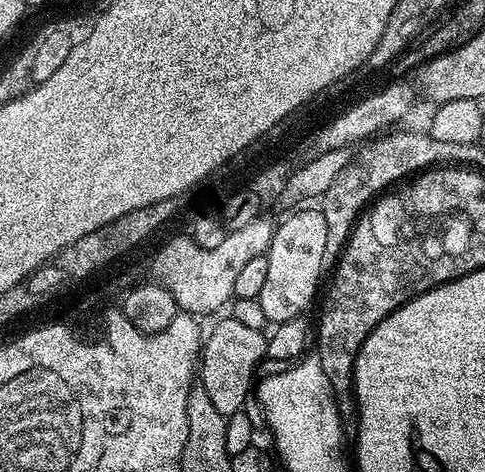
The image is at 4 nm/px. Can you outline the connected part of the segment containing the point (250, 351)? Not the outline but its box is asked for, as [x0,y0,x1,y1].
[200,316,267,416]

